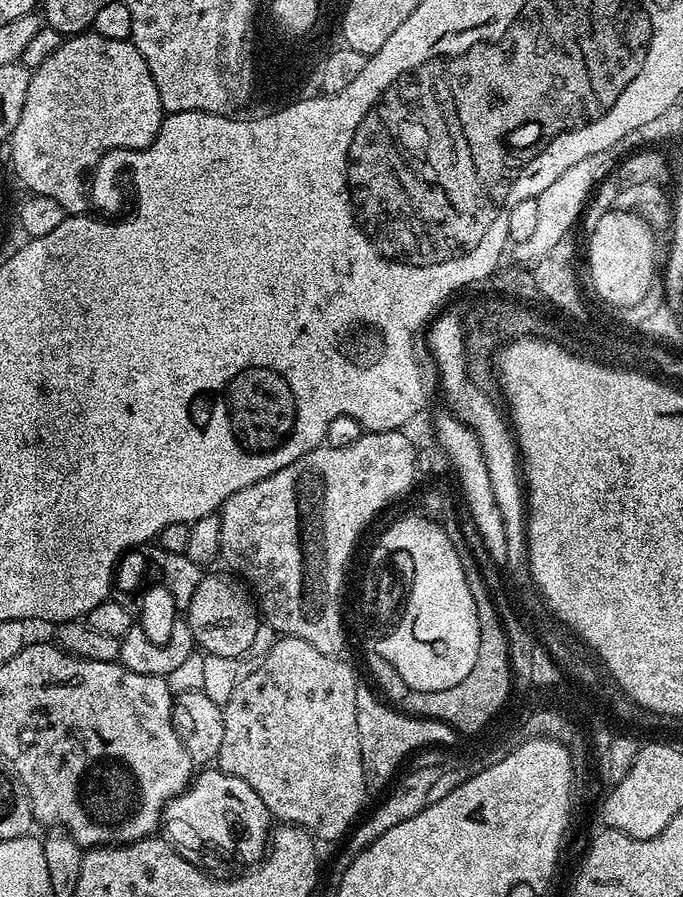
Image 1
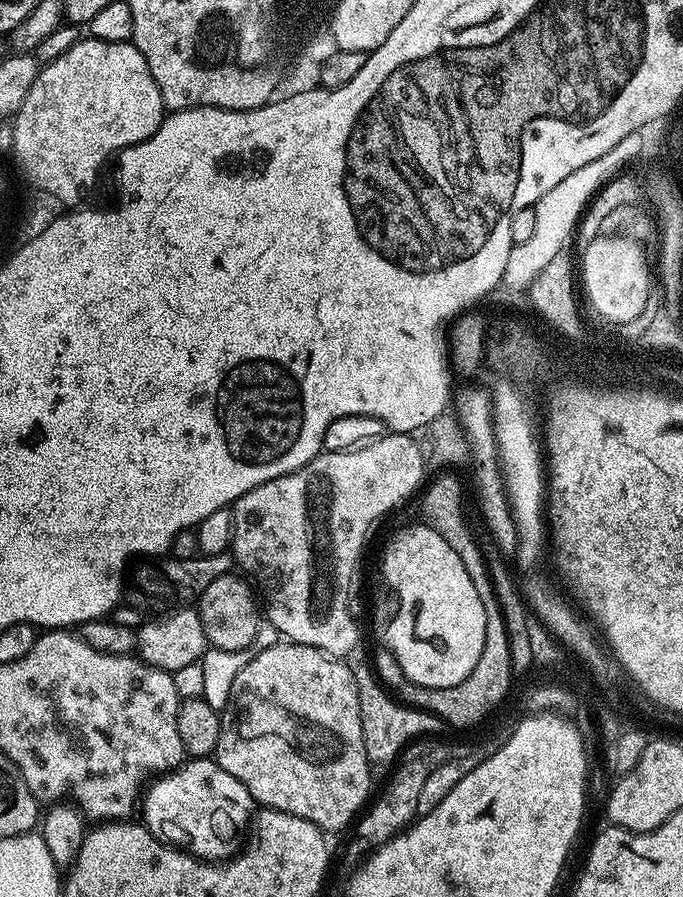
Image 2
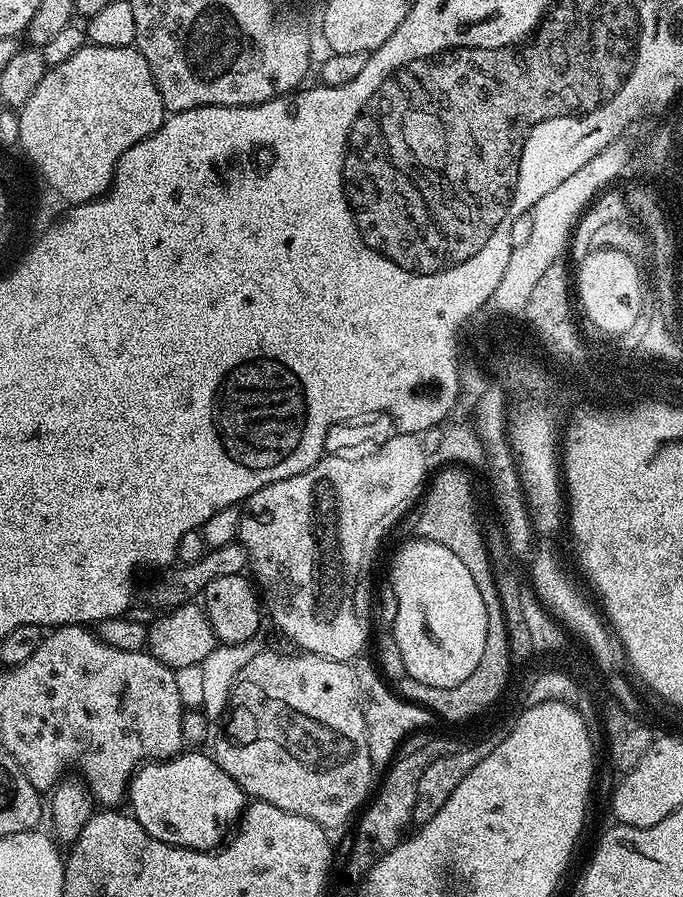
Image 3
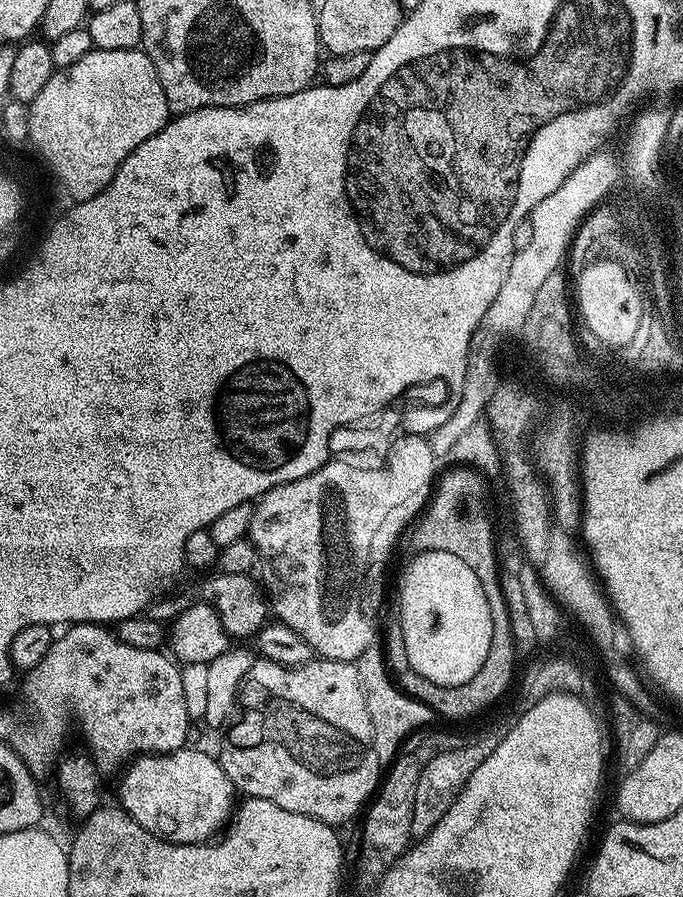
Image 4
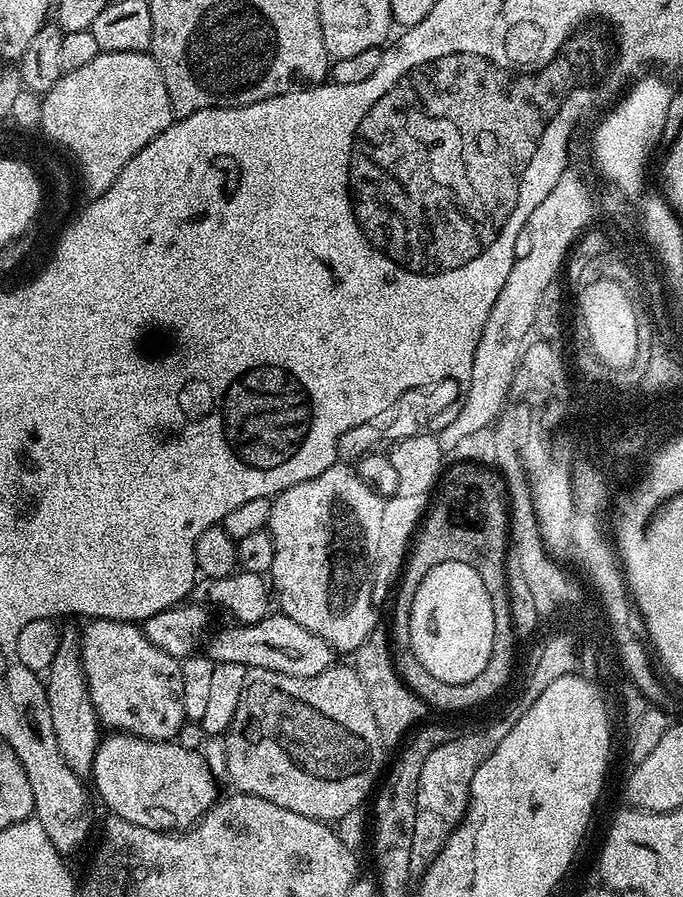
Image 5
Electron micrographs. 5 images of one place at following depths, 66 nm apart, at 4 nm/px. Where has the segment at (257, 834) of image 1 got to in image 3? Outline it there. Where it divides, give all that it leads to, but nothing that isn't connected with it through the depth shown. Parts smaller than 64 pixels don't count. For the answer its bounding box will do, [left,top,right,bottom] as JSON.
[126,750,246,852]

